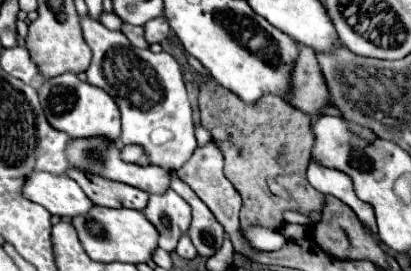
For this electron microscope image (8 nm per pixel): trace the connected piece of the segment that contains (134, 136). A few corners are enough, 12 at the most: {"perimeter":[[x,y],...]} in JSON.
{"perimeter":[[88,16],[86,80],[120,140],[176,172],[196,150],[178,62]]}

